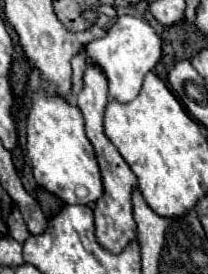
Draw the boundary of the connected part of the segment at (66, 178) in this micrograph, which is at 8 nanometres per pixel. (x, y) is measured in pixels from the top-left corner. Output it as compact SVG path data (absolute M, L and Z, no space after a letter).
M36 92L26 122L26 136L32 172L42 188L66 204L90 204L104 194L96 152L92 150L84 130L84 118L76 106L70 106L64 98Z

